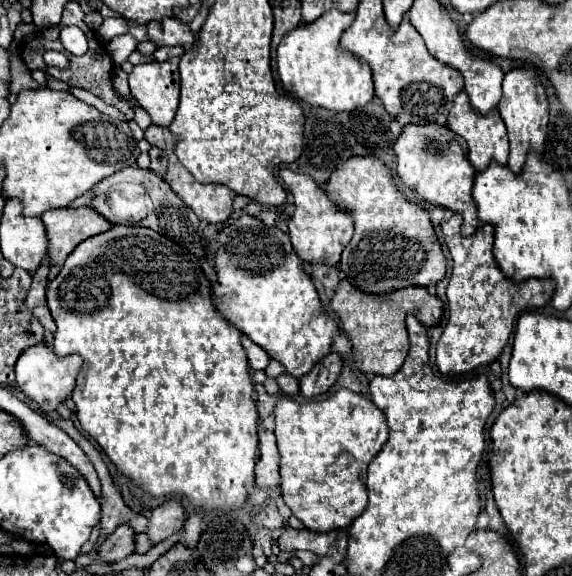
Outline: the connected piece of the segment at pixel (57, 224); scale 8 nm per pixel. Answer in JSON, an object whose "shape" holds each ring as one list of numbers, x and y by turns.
{"shape":[[78,207,78,209,50,209,42,215,42,221,48,231,48,259,52,263,50,281,62,269,66,257,82,243,84,239,104,233,112,227,112,223,92,207]]}

